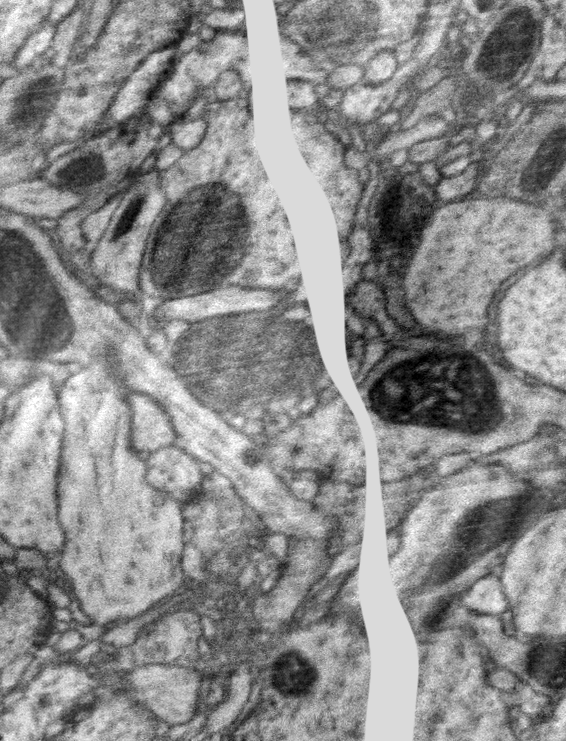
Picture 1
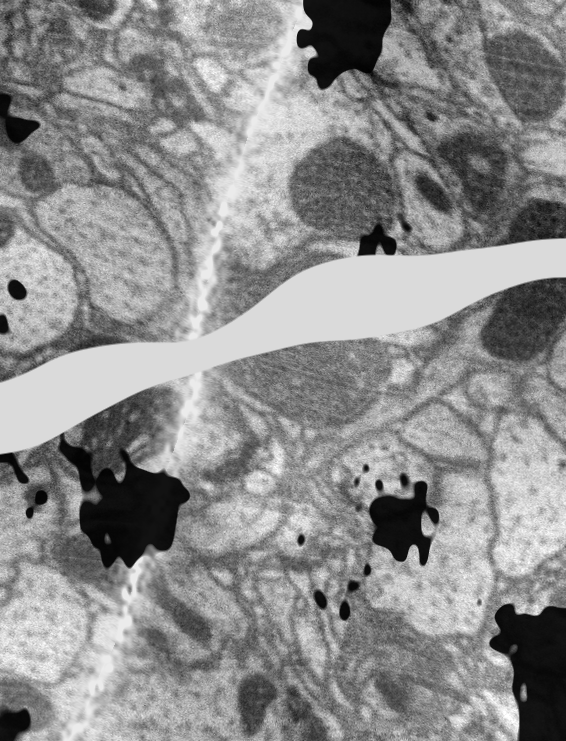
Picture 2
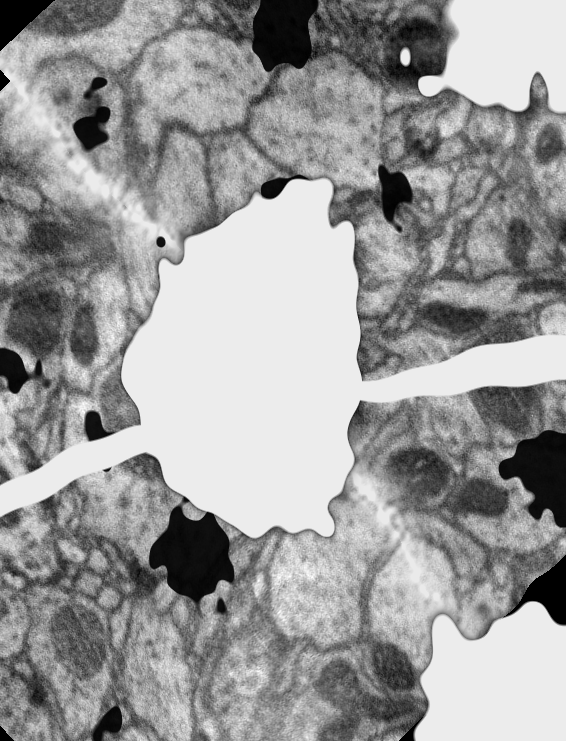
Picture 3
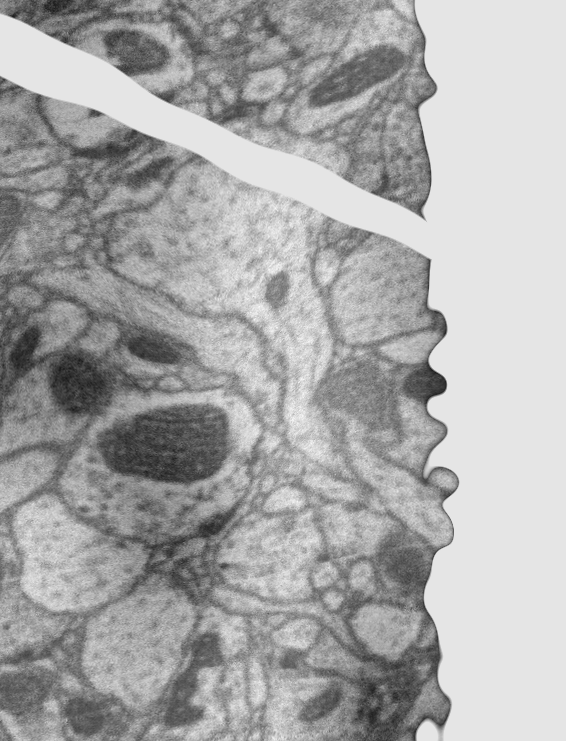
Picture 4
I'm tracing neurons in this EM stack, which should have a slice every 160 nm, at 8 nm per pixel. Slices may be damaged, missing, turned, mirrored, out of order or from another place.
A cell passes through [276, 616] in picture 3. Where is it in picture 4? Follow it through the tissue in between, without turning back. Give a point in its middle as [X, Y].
[378, 295]

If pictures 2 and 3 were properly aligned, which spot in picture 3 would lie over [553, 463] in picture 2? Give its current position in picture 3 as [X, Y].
[140, 94]

